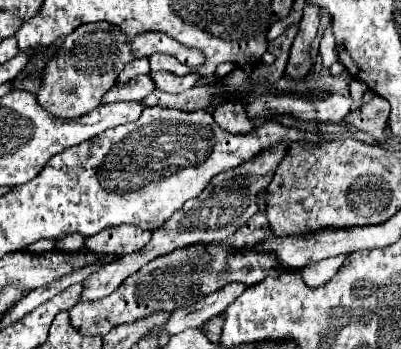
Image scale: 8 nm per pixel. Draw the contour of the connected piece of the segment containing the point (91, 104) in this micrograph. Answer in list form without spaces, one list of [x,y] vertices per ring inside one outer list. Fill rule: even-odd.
[[[107,22],[83,24],[63,40],[63,46],[43,68],[37,102],[49,114],[59,118],[79,118],[101,104],[101,96],[117,82],[117,76],[127,62],[141,56],[151,56],[153,52],[171,54],[185,66],[199,66],[205,62],[201,50],[183,46],[159,32],[145,32],[137,38],[127,38],[117,26]]]

